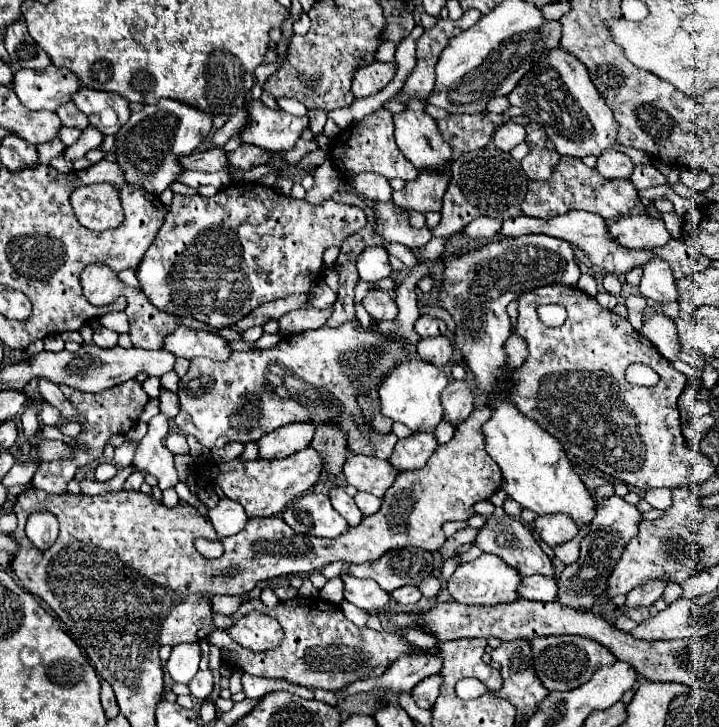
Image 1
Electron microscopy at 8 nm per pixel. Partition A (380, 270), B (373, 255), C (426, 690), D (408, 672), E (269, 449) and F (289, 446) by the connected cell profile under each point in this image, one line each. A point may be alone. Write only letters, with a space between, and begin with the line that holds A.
A B
C
D
E F

